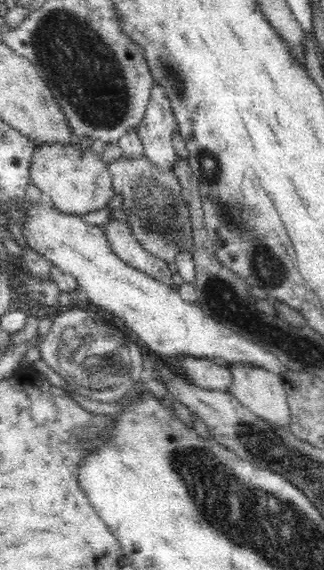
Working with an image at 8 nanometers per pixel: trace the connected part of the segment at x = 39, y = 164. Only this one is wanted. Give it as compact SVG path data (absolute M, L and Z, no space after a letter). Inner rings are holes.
M53 142L52 144L38 145L36 152L32 155L31 165L29 165L29 177L30 182L44 195L44 199L57 211L65 214L80 216L84 213L99 211L99 209L108 207L109 201L115 195L111 172L97 152L91 149L82 149L79 145L71 143Z

